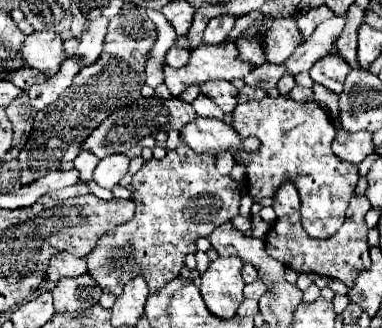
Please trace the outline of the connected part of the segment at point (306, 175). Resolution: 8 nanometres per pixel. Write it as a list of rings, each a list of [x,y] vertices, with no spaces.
[[[283,95],[261,101],[247,101],[233,111],[233,129],[241,137],[255,135],[261,141],[261,149],[253,155],[241,157],[247,165],[247,191],[255,201],[261,197],[273,197],[275,189],[283,181],[293,181],[301,197],[301,223],[303,229],[315,239],[327,239],[345,221],[349,199],[355,193],[359,181],[357,165],[341,161],[331,151],[335,127],[331,117],[317,103],[297,103]]]

